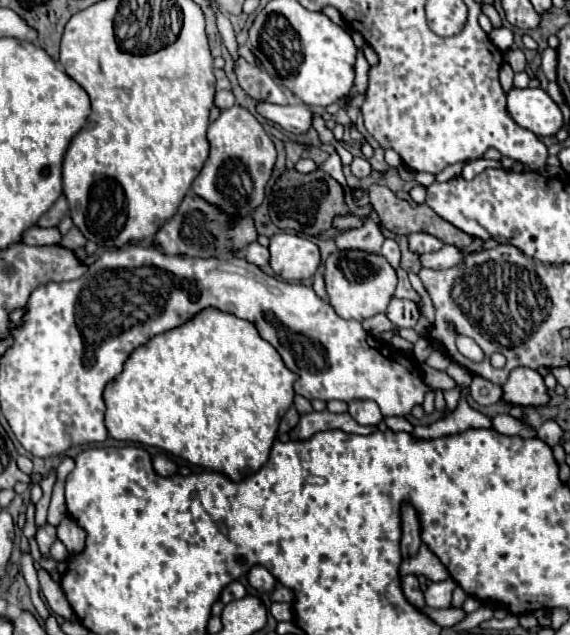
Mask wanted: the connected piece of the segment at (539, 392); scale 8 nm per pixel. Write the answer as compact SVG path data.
M517 367L503 385L503 401L513 405L541 407L549 403L549 393L543 377L535 369Z

